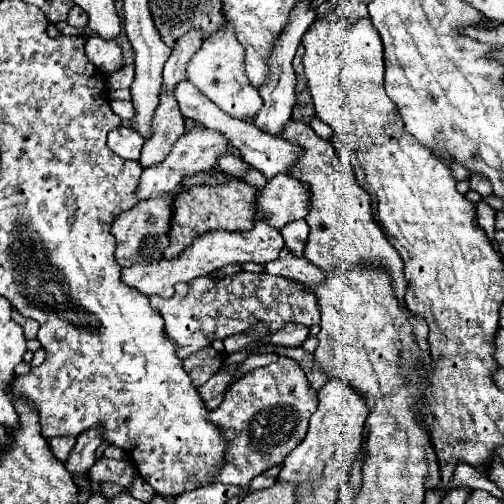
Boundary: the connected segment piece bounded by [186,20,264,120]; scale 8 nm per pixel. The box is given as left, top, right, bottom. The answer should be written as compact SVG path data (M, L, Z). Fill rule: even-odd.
M224 20L222 28L216 30L214 34L210 34L208 38L204 38L200 50L190 58L190 62L186 64L186 78L204 94L208 94L208 98L212 102L216 102L216 106L220 110L224 110L226 114L230 114L232 118L254 118L260 108L262 108L262 98L258 88L254 88L246 76L244 70L244 46L238 42L236 38L236 30L232 26L232 22Z

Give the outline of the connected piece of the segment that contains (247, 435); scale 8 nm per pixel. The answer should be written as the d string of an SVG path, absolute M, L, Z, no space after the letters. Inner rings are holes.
M280 356L278 362L244 374L228 388L224 402L210 412L212 422L222 426L224 436L230 438L228 466L224 466L216 482L248 486L254 476L282 464L286 454L304 440L310 416L314 412L316 390L310 388L308 378L292 358Z

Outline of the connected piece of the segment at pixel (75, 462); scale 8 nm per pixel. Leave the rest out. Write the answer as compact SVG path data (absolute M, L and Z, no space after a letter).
M94 426L80 434L80 438L66 462L66 468L72 474L88 472L92 468L92 462L96 460L96 448L102 444L102 434L104 434L104 428L100 428L100 426Z

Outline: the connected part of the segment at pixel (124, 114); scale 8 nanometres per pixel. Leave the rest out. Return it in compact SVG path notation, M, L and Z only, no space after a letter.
M112 100L110 106L112 106L112 110L114 110L116 114L120 114L122 120L132 120L134 114L136 114L132 100L128 100L128 102L124 102L124 100Z

